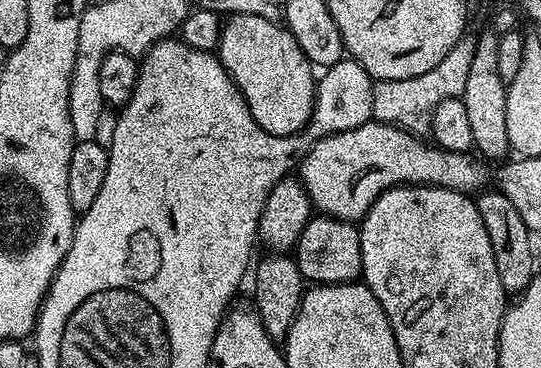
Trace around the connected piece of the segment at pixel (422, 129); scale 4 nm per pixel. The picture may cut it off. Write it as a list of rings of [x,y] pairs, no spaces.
[[[464,35],[453,49],[445,54],[445,58],[424,74],[416,78],[381,79],[373,83],[372,114],[376,121],[393,124],[416,136],[426,135],[430,131],[431,112],[443,100],[460,99],[469,77],[473,54],[475,54],[477,39],[474,35]]]

